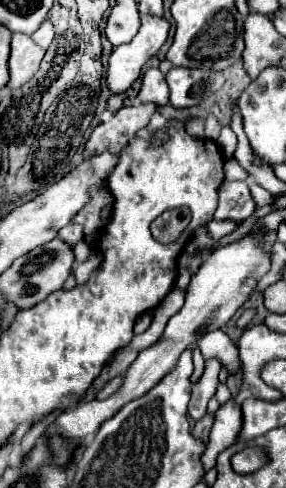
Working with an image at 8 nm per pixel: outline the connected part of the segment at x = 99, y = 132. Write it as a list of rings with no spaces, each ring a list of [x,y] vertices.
[[[139,104],[121,108],[109,122],[99,124],[91,138],[85,144],[87,154],[101,154],[103,150],[119,152],[123,146],[129,144],[137,136],[139,130],[143,130],[149,124],[151,114],[157,106],[153,104]]]

